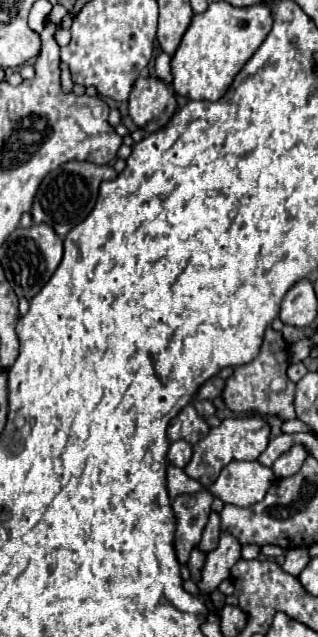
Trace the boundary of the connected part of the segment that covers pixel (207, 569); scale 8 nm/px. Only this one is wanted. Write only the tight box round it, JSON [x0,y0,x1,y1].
[198,534,240,592]

